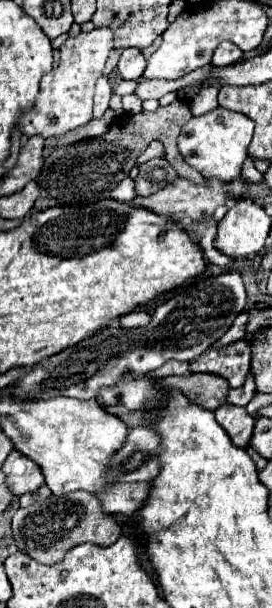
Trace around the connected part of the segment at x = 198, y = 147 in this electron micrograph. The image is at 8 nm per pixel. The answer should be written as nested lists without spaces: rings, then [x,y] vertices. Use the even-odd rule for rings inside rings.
[[[216,107],[206,115],[192,117],[182,127],[178,149],[184,161],[194,169],[198,169],[204,175],[204,179],[218,179],[228,183],[238,179],[242,173],[242,165],[248,159],[248,145],[252,141],[252,133],[254,133],[254,123],[250,121],[250,117]]]

